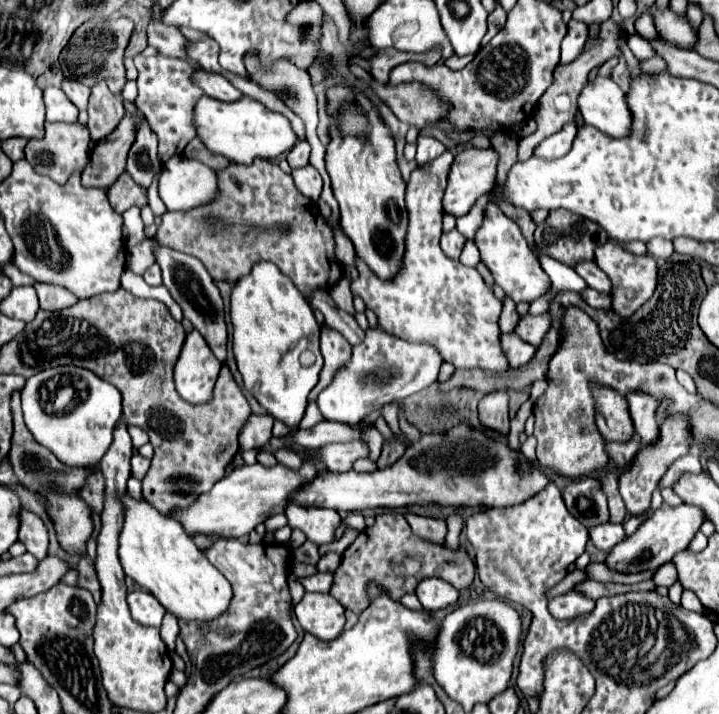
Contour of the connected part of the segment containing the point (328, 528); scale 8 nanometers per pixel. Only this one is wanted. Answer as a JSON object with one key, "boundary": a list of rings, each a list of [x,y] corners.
{"boundary":[[[291,504],[291,508],[287,508],[285,514],[291,528],[305,530],[307,538],[319,546],[333,542],[333,532],[341,524],[339,514],[329,508],[309,508]]]}

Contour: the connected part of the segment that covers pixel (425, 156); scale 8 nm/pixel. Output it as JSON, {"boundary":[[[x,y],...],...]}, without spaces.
{"boundary":[[[423,134],[417,138],[417,158],[415,160],[419,166],[427,164],[429,160],[437,158],[443,152],[445,152],[445,146],[439,140],[435,140],[431,136],[423,136]]]}

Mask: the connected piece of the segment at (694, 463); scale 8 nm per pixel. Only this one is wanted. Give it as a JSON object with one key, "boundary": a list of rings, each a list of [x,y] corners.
{"boundary":[[[689,452],[689,454],[685,454],[685,456],[681,456],[681,458],[677,458],[675,460],[675,464],[671,464],[671,468],[667,470],[667,476],[663,476],[663,480],[661,480],[661,484],[658,484],[658,489],[662,488],[671,488],[671,484],[675,482],[675,476],[679,474],[679,472],[701,472],[703,468],[701,468],[701,462],[699,462],[699,456],[695,456],[693,452]]]}

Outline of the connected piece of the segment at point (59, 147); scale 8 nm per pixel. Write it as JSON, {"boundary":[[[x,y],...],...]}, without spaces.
{"boundary":[[[45,122],[45,136],[41,140],[31,138],[25,146],[25,158],[29,164],[49,178],[53,178],[57,184],[65,184],[71,172],[83,170],[89,160],[89,130],[81,126],[79,122],[67,124],[67,122]]]}

